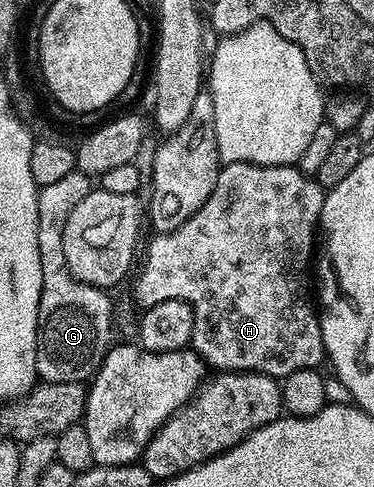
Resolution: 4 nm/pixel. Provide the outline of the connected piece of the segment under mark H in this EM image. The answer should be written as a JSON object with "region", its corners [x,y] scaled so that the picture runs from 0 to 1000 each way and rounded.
{"region":[[[652,331],[599,337],[570,400],[548,409],[548,425],[495,450],[473,474],[406,485],[361,577],[369,632],[388,637],[447,614],[503,618],[521,637],[508,715],[561,756],[567,749],[567,760],[706,766],[711,774],[754,778],[783,770],[783,762],[853,758],[874,723],[837,608],[837,561],[821,550],[837,544],[832,509],[848,503],[866,402],[850,370],[789,339],[679,339]]]}

